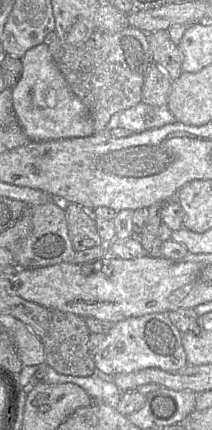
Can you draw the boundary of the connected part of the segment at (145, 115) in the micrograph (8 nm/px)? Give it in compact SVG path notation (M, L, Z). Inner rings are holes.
M143 101L117 113L119 113L119 127L129 129L133 133L159 128L177 121L167 105L154 107Z

